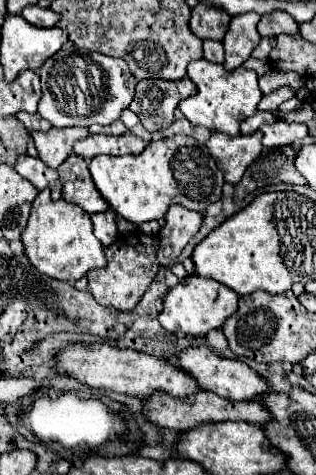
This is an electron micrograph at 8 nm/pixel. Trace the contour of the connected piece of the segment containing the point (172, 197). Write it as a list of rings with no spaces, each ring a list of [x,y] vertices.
[[[187,135],[151,141],[139,155],[95,157],[89,163],[89,171],[99,195],[109,203],[109,207],[137,225],[165,217],[171,205],[203,213],[207,205],[221,199],[221,187],[225,183],[223,173],[215,165],[207,147]]]

